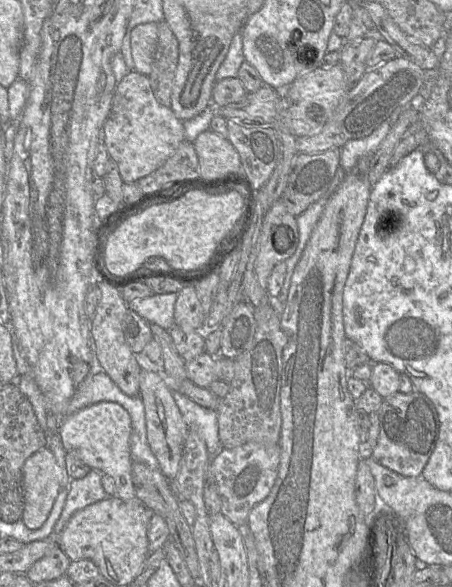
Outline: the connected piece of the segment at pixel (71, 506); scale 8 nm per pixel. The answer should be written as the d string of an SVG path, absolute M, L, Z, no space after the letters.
M90 470L81 479L70 480L69 492L62 513L57 520L51 537L59 536L66 527L69 519L80 509L95 502L101 501L109 496L101 482L101 472Z

